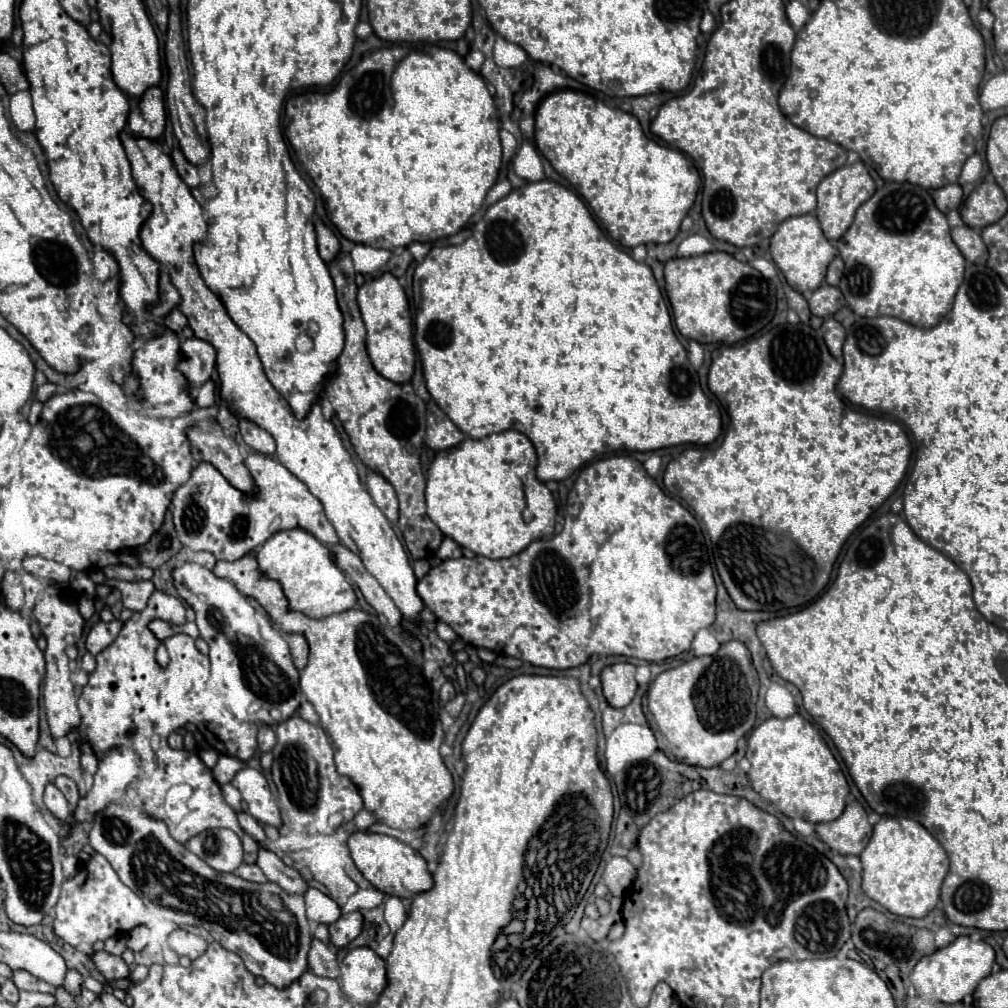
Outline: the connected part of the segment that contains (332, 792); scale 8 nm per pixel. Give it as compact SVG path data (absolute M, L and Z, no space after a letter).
M292 716L290 720L276 724L276 738L278 742L272 750L272 780L278 788L280 804L290 818L290 828L332 834L334 828L328 824L332 814L340 814L344 822L350 822L362 810L364 804L352 780L336 772L332 744L320 726Z

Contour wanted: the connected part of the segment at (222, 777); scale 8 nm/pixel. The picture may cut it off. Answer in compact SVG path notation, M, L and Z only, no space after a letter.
M220 756L218 758L218 764L214 766L214 770L212 770L212 774L216 776L216 782L218 784L226 784L226 782L230 782L228 778L232 778L240 768L244 768L246 764L242 762L242 760L238 760L238 758L232 758L232 756Z

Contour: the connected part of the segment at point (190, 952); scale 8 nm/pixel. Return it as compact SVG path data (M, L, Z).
M178 928L178 930L174 930L174 932L170 934L168 944L170 944L170 948L172 948L178 956L188 956L190 960L198 958L198 956L208 948L208 944L206 944L204 938L200 938L200 936L196 936L196 934L190 934L190 932L182 930L182 928Z

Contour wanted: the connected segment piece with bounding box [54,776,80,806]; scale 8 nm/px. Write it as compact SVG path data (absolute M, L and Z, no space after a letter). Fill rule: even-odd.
M58 776L58 780L54 780L54 786L66 796L66 800L70 802L70 806L78 804L78 788L74 784L74 780L70 780L68 776Z

